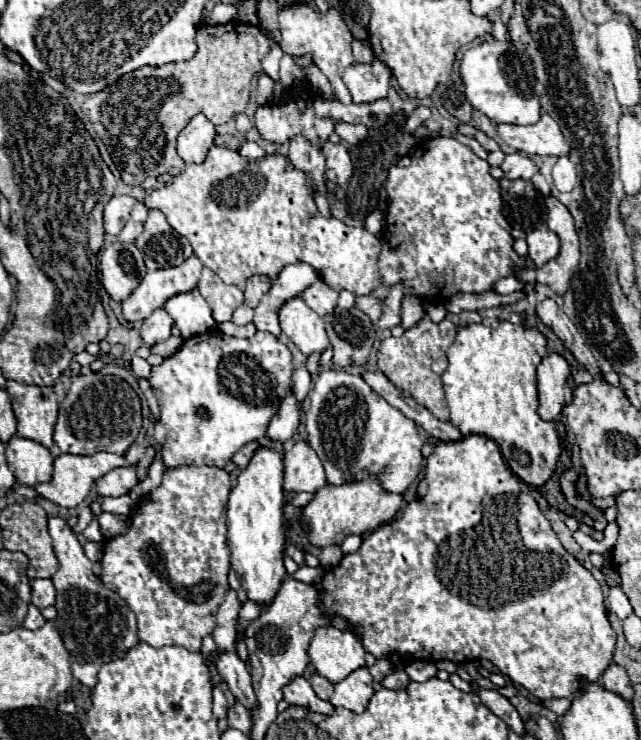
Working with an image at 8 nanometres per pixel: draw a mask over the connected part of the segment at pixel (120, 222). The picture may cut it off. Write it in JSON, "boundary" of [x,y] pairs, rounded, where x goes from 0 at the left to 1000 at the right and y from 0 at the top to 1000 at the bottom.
{"boundary":[[[192,264],[192,266],[176,266],[164,277],[164,315],[170,318],[186,318],[189,309],[195,307],[204,280],[211,277],[211,269]]]}

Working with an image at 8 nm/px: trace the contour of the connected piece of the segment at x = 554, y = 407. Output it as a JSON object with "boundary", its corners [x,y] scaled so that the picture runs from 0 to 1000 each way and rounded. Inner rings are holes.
{"boundary":[[[853,477],[838,493],[841,520],[841,561],[850,569],[875,561],[885,539],[894,539],[894,507],[888,491],[869,480]]]}

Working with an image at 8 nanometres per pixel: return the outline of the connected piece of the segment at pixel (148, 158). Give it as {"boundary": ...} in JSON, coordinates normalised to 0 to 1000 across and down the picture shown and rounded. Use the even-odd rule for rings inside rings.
{"boundary":[[[357,28],[351,34],[317,34],[307,42],[307,72],[301,80],[285,85],[261,85],[248,91],[220,91],[207,99],[192,101],[179,115],[170,115],[167,120],[136,128],[129,139],[129,153],[145,166],[151,185],[167,199],[173,215],[179,218],[189,242],[214,253],[229,239],[267,234],[279,236],[289,228],[289,218],[276,209],[276,182],[289,174],[289,169],[304,158],[307,153],[317,153],[332,169],[345,169],[360,164],[370,153],[379,153],[388,136],[392,123],[392,107],[398,99],[407,99],[407,80],[420,69],[420,53],[413,45],[388,31],[376,28]]]}

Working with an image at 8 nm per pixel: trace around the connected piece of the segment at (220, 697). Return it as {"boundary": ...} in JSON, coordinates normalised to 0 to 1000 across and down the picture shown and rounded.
{"boundary":[[[332,931],[332,966],[335,966],[335,972],[348,972],[348,969],[354,969],[354,947],[351,947],[351,939],[348,939],[348,934],[345,931]]]}

